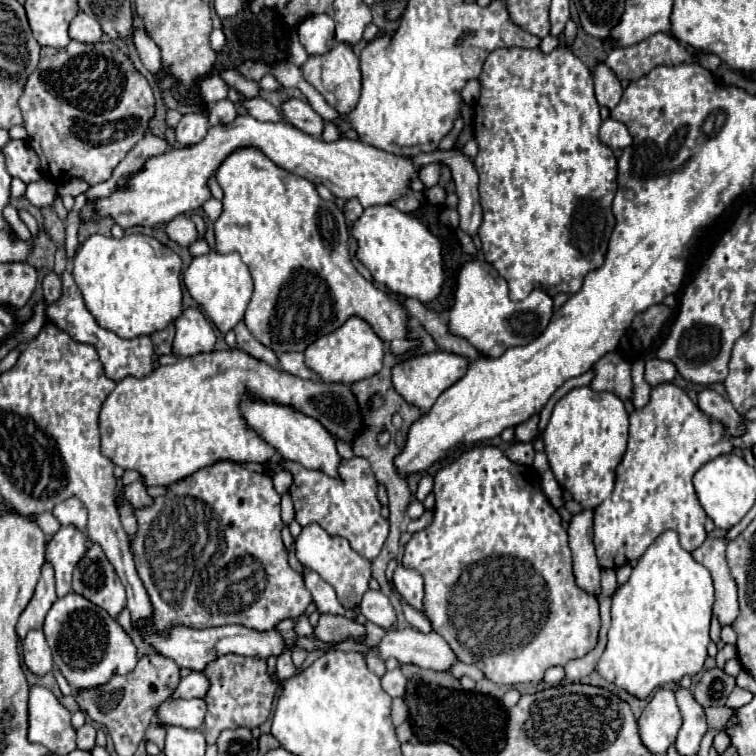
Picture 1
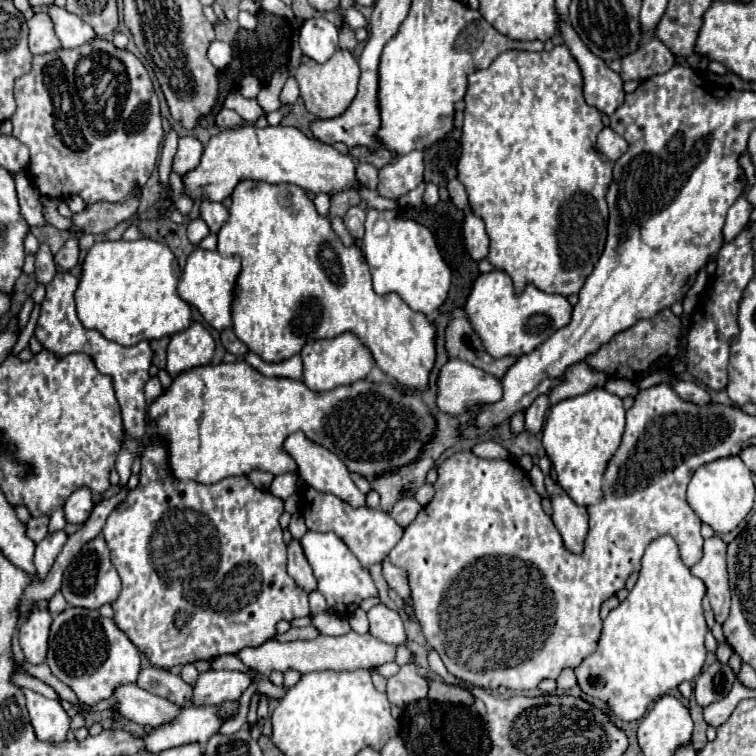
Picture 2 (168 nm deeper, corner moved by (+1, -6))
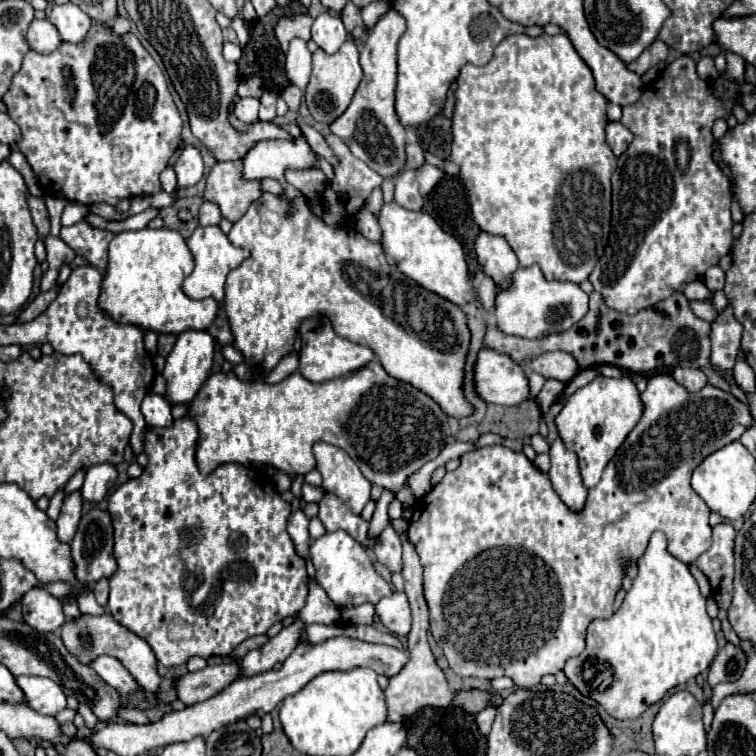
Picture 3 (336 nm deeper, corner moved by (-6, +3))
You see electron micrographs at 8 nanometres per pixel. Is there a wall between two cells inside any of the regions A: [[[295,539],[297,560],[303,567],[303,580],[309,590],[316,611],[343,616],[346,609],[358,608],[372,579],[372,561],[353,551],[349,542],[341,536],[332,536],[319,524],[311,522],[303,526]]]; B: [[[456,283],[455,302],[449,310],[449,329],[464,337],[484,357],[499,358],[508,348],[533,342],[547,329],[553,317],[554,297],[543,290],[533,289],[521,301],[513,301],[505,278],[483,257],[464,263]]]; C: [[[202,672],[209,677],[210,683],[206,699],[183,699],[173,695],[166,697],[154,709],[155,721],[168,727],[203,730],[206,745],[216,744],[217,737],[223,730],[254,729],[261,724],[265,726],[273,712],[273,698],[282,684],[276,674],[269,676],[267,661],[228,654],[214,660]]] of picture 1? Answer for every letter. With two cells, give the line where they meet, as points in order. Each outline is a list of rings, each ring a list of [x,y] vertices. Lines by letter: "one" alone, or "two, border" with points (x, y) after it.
A: two, border (304, 567), (313, 569), (332, 588), (336, 599), (345, 609)
B: one
C: two, border (206, 699), (205, 714), (203, 729)

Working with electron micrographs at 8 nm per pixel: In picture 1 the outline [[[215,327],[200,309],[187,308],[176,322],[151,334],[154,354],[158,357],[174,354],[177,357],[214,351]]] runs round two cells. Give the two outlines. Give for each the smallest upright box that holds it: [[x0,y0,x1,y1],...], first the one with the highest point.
[[172,309,215,357],[150,323,175,357]]

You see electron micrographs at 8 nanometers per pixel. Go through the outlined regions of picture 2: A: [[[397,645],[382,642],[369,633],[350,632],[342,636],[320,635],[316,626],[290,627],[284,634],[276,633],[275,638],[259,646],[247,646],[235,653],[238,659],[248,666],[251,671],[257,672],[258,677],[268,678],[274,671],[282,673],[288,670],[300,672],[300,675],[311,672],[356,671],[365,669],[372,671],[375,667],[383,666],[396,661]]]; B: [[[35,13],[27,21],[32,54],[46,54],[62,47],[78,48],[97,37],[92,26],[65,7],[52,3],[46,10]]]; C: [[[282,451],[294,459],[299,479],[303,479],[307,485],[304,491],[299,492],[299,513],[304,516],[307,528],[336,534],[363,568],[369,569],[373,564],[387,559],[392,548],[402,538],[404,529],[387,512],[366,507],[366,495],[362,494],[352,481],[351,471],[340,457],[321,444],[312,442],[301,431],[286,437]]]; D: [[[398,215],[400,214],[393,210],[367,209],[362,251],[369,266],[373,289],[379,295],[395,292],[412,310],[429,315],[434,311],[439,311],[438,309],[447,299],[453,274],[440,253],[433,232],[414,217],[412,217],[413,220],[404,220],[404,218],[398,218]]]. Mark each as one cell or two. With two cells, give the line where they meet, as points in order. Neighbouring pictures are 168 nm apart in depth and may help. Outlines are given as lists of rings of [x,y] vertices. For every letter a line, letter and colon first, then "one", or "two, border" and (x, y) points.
A: two, border (319, 635), (312, 639), (290, 640), (278, 640), (275, 636)
B: two, border (46, 9), (51, 18), (56, 37), (62, 46)
C: two, border (307, 486), (310, 485), (320, 491), (331, 492), (349, 504), (355, 506), (364, 505)
D: one

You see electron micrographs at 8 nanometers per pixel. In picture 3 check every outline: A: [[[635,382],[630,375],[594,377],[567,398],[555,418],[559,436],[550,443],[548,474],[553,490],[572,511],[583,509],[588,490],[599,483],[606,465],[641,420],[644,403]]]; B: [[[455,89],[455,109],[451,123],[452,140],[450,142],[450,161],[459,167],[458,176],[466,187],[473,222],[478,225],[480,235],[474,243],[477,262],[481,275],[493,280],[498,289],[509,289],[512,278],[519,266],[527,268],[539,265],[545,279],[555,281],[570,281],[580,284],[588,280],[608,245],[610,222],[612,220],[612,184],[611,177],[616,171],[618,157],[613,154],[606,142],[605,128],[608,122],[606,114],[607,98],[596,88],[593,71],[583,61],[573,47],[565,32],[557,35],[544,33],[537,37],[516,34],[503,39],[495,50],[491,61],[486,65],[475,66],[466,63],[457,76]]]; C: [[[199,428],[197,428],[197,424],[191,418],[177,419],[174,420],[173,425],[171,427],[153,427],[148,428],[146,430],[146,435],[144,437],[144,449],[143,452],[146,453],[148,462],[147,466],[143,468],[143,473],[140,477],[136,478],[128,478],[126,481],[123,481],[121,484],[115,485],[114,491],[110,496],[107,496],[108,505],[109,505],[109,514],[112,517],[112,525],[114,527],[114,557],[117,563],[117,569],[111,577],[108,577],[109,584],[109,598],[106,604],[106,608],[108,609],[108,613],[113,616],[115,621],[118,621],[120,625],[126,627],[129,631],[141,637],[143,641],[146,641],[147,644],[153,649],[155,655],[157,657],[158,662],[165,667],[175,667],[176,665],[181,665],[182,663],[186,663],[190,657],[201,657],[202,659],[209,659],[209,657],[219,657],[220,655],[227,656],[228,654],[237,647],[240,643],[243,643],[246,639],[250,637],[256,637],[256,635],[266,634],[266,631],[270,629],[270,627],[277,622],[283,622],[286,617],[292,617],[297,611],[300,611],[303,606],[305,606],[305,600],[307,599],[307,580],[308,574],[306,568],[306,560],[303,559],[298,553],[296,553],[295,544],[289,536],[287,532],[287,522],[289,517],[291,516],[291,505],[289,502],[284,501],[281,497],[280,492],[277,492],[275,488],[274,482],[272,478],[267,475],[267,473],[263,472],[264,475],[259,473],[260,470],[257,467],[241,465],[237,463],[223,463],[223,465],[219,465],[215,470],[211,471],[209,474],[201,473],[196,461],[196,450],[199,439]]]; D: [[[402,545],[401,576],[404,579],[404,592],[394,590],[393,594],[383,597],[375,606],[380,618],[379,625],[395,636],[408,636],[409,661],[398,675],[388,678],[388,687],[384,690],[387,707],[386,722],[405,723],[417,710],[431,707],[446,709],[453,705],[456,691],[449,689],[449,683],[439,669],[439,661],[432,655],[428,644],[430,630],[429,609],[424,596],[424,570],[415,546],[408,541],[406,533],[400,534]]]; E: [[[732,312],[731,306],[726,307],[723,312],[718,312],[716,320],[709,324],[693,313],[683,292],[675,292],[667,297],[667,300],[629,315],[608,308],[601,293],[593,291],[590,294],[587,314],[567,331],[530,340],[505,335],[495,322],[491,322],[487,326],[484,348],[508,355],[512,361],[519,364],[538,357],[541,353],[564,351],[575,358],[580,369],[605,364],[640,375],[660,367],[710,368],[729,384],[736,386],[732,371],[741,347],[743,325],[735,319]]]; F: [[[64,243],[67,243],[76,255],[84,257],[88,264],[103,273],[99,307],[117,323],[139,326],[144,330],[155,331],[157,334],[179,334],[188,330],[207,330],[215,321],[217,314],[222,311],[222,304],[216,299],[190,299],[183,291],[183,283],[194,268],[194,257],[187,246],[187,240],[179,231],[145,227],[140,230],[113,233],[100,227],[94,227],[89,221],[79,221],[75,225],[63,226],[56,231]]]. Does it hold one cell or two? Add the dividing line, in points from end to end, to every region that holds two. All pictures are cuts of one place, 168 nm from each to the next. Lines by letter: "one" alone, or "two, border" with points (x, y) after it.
A: two, border (559, 435), (560, 439), (577, 455), (582, 484), (587, 490)
B: two, border (480, 232), (484, 231), (501, 236), (514, 252), (520, 265)
C: one
D: two, border (403, 592), (406, 594), (411, 613), (411, 627), (408, 635)
E: two, border (711, 324), (709, 333), (711, 346), (710, 360), (717, 367), (731, 372)
F: two, border (115, 233), (108, 243), (107, 266), (103, 273)

